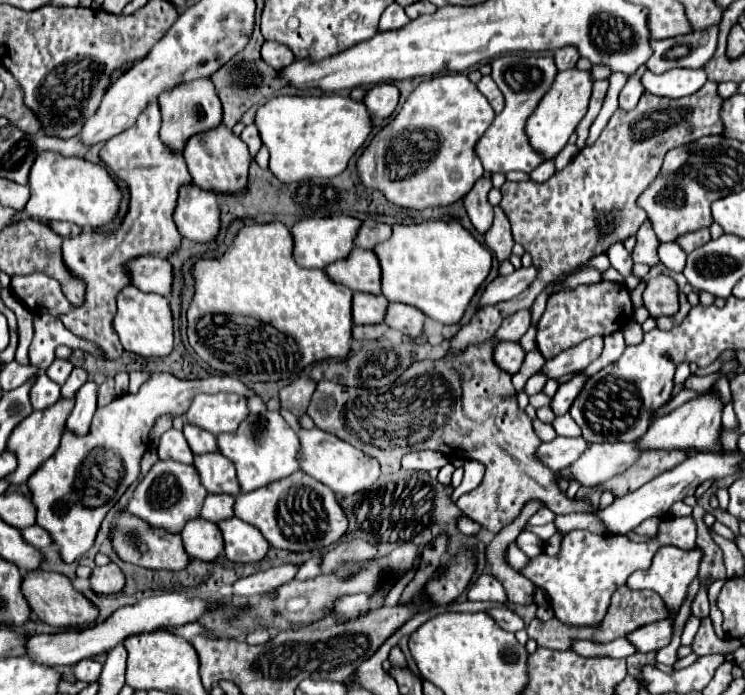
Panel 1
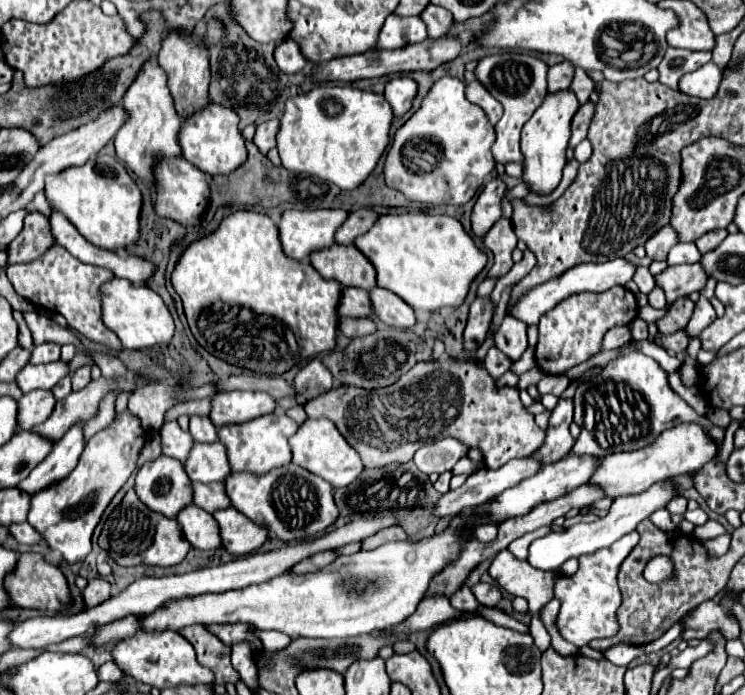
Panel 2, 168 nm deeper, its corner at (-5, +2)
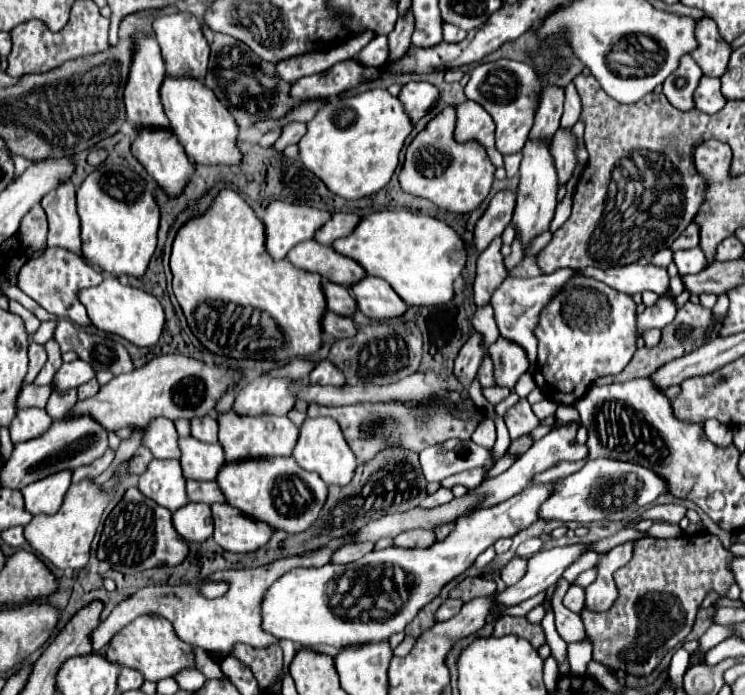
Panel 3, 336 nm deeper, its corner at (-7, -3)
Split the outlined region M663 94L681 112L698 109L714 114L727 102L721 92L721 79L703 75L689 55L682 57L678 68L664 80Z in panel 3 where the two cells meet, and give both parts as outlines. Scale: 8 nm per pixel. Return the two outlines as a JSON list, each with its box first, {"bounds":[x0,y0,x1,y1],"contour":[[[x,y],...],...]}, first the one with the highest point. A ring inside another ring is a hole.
[{"bounds":[663,56,703,111],"contour":[[[684,56],[678,68],[664,80],[663,94],[677,110],[692,111],[696,109],[694,93],[701,78],[703,73],[700,66],[691,56]]]},{"bounds":[694,75,726,114],"contour":[[[703,75],[694,93],[696,109],[714,114],[724,108],[726,97],[721,92],[721,79]]]}]

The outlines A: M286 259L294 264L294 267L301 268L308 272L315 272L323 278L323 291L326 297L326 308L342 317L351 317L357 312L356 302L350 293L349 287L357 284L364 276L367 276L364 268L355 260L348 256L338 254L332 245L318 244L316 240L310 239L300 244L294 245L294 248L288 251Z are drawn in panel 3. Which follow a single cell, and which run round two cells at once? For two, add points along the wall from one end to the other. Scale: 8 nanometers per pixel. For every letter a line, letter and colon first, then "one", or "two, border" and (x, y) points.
A: two, border (323, 281), (329, 280), (348, 287)

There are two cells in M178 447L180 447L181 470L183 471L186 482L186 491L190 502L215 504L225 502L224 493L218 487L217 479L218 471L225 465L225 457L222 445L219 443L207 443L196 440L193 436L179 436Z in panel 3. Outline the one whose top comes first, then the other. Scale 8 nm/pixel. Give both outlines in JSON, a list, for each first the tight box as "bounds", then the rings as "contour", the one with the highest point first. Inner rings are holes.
[{"bounds":[179,436,225,481],"contour":[[[179,436],[181,470],[184,479],[212,481],[217,479],[218,471],[225,465],[222,445],[196,440],[193,436]]]},{"bounds":[186,479,225,505],"contour":[[[187,479],[186,491],[190,502],[208,505],[225,502],[224,493],[215,480],[203,482]]]}]

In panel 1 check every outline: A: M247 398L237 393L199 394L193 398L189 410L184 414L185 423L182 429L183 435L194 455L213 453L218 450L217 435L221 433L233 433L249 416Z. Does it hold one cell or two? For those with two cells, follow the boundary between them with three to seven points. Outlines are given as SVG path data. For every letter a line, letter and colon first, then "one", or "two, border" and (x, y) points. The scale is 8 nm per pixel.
A: two, border (186, 422), (197, 424), (216, 435)

